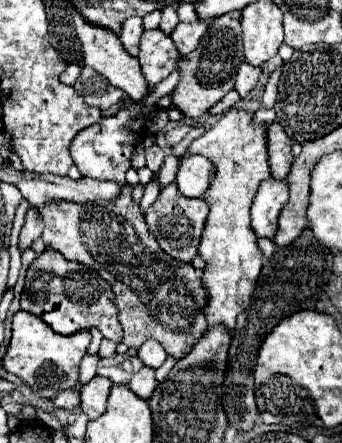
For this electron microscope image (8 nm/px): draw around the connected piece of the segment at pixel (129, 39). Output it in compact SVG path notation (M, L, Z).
M131 16L125 20L123 24L123 30L121 30L121 44L123 48L131 54L131 56L137 56L139 52L139 42L141 42L141 34L143 34L143 20L137 18L137 16Z

